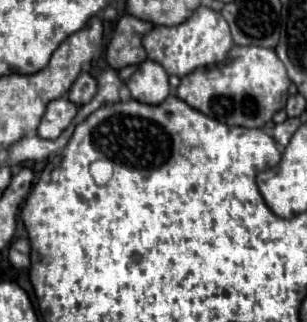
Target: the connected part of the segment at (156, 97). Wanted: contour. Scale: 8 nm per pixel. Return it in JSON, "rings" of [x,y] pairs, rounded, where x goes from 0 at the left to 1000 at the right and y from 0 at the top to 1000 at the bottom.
{"rings":[[[472,183],[459,202],[446,202],[440,227],[414,252],[414,270],[433,307],[485,326],[518,326],[550,295],[544,245],[550,239],[524,202]]]}

